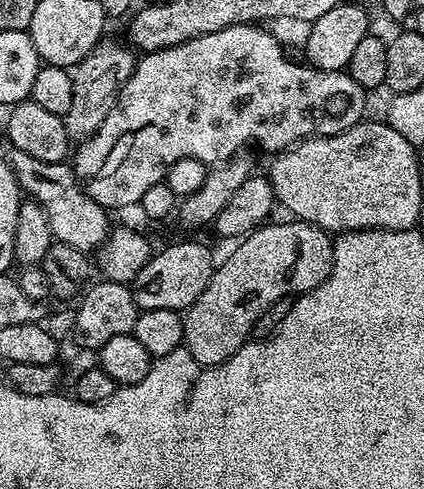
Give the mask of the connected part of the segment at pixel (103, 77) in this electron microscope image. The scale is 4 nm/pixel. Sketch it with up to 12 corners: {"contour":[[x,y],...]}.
{"contour":[[103,39],[73,69],[70,141],[96,135],[134,72]]}

